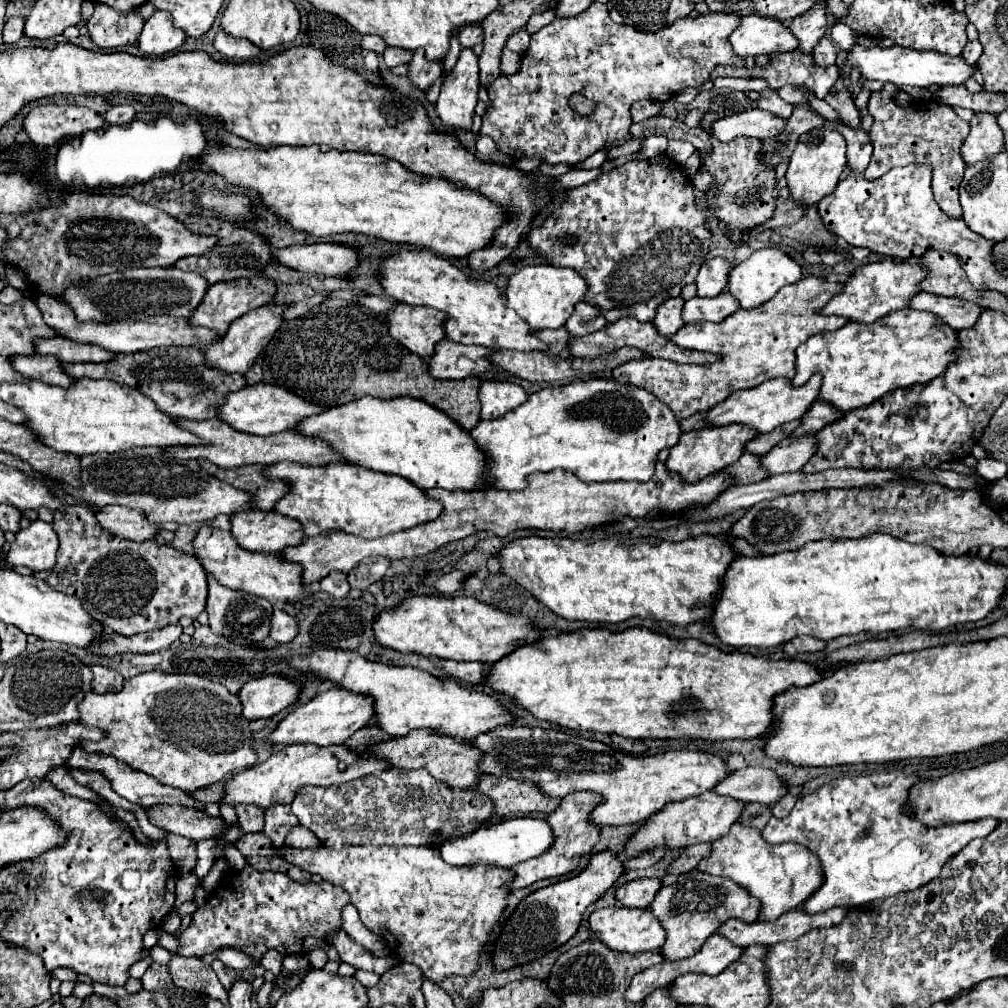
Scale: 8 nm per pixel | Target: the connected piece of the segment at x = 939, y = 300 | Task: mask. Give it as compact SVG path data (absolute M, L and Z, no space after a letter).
M921 292L921 294L913 296L909 306L915 308L915 310L933 312L935 316L939 316L945 324L949 324L955 330L973 328L973 324L979 320L979 316L985 310L975 302L937 296L937 294L927 294L927 292Z

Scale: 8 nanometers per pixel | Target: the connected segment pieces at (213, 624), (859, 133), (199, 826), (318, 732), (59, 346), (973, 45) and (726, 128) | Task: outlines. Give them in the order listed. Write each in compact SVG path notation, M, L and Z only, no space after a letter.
M207 574L207 584L209 584L209 596L207 596L205 612L209 614L209 628L215 634L237 640L239 644L243 644L243 642L263 642L269 636L271 614L273 614L273 606L271 606L269 600L247 594L247 592L237 592L237 590L225 588L211 574Z
M825 120L825 128L835 128L845 136L847 140L847 166L851 170L863 172L871 160L871 140L869 134L861 128L847 128L838 122Z
M167 804L151 806L147 816L151 824L163 828L165 832L179 834L195 842L207 840L211 836L221 838L225 828L229 828L229 824L221 816L213 818L205 810L179 806L179 804L177 806L167 806Z
M329 688L325 692L319 692L311 702L299 706L293 710L275 732L271 732L269 742L281 746L281 744L317 744L317 746L329 746L329 744L343 744L349 736L353 736L359 728L367 726L369 720L375 716L373 700L365 694L347 692L343 688Z
M39 338L35 340L37 354L53 354L61 358L63 362L107 362L113 360L115 354L107 352L105 348L99 348L97 344L81 344L75 340L63 340L63 338Z
M975 40L975 42L967 42L967 46L965 46L965 50L963 50L961 56L963 56L969 64L975 64L975 62L979 60L981 52L983 52L983 46L979 44L979 40Z
M747 108L741 114L733 114L725 120L717 120L713 124L713 134L719 140L733 140L737 136L751 136L751 138L771 138L777 132L783 132L787 120L779 118L771 112L759 108Z

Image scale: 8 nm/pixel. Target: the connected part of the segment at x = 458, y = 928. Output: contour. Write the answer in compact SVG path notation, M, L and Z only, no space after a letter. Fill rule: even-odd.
M319 846L311 850L279 848L281 858L319 874L323 880L341 886L351 896L351 904L359 910L361 922L377 936L385 940L397 960L417 964L425 978L441 984L447 976L471 976L479 970L479 956L483 946L489 942L493 926L499 922L507 908L511 894L509 884L513 880L511 868L451 868L437 850L427 846L351 846L341 852Z

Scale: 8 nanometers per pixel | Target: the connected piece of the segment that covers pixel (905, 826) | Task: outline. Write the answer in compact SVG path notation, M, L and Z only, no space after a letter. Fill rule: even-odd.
M901 770L837 778L799 798L789 816L769 820L763 830L767 842L797 842L809 846L823 862L825 882L803 904L805 912L817 914L837 906L861 906L899 892L917 890L937 878L943 864L957 856L971 840L985 838L995 830L995 820L943 824L939 828L921 824L915 816L903 812L909 790L917 782L921 782L919 776Z

